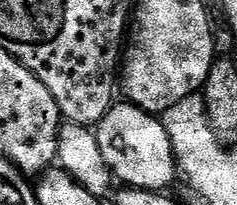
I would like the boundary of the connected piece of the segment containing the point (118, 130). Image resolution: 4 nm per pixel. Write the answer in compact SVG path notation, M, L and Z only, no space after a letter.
M129 102L115 103L110 113L96 126L100 150L108 162L111 173L131 188L169 189L174 175L179 175L179 165L174 157L168 130L155 113L145 112Z

